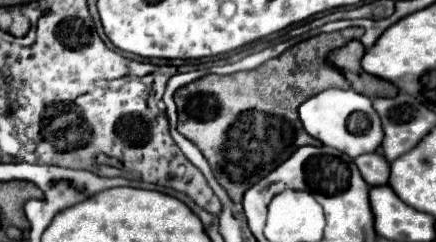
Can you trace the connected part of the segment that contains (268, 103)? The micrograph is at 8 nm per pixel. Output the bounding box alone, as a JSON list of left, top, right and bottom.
[175,27,361,203]

